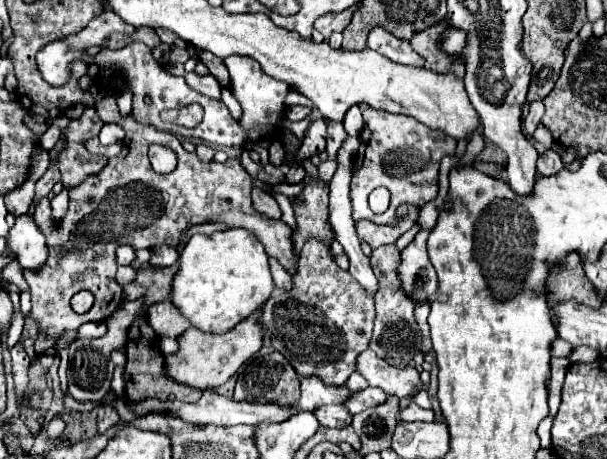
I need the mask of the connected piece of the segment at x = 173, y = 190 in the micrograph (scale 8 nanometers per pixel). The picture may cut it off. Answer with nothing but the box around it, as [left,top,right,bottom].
[25,96,297,354]

